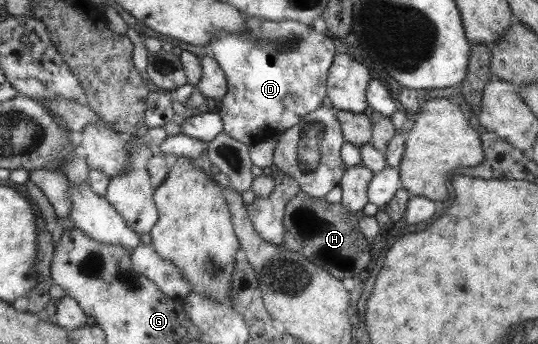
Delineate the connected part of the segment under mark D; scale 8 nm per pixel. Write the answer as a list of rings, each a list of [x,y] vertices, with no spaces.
[[[245,16],[245,23],[246,29],[243,27],[243,32],[233,33],[223,31],[218,35],[215,35],[213,40],[208,42],[206,48],[207,52],[215,59],[215,62],[219,65],[219,68],[226,76],[226,92],[217,102],[219,110],[216,112],[222,119],[222,132],[228,134],[231,138],[237,140],[237,142],[241,142],[241,144],[250,147],[251,145],[260,143],[264,139],[269,138],[274,133],[290,129],[292,126],[297,125],[307,113],[313,113],[314,110],[321,107],[321,102],[323,102],[323,98],[326,97],[326,78],[328,77],[327,68],[330,68],[332,65],[331,60],[334,60],[335,50],[333,50],[333,42],[329,40],[328,36],[325,36],[323,33],[317,34],[317,32],[313,32],[313,30],[309,28],[309,25],[296,20],[275,22],[264,18],[247,18],[247,16]]]

